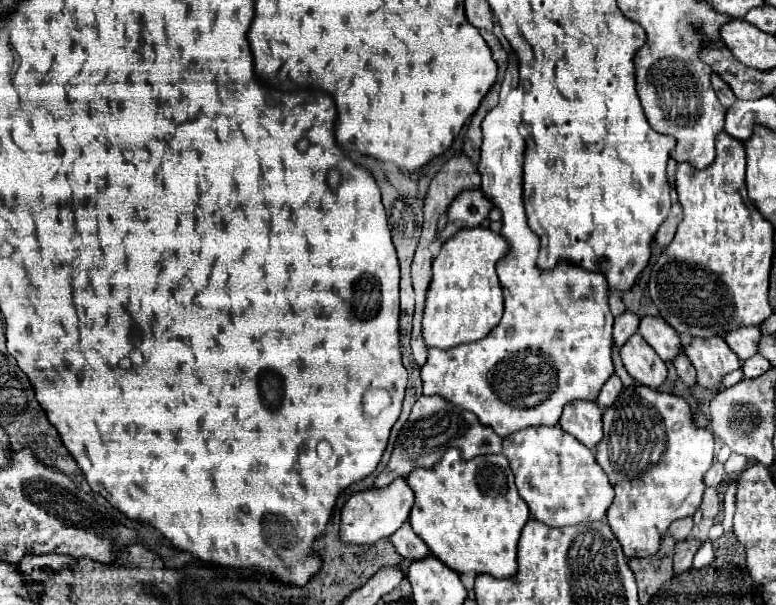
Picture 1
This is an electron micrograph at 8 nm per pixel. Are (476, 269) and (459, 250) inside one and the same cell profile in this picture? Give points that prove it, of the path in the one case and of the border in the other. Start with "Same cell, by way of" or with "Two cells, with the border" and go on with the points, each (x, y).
Same cell, by way of (462, 266)

